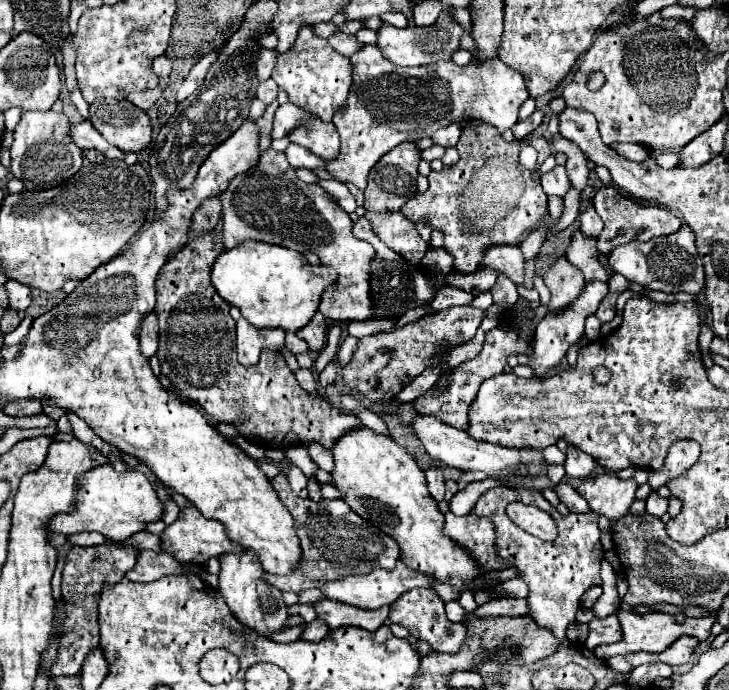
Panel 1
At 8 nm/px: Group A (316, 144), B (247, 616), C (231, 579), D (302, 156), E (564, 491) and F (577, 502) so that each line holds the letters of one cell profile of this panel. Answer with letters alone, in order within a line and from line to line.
A
B C
D
E F

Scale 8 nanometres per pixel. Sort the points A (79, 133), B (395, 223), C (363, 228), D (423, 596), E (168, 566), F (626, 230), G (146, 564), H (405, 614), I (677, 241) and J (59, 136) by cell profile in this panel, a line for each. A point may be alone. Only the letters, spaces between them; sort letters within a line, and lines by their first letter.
A
B
C
D H
E G
F
I
J

